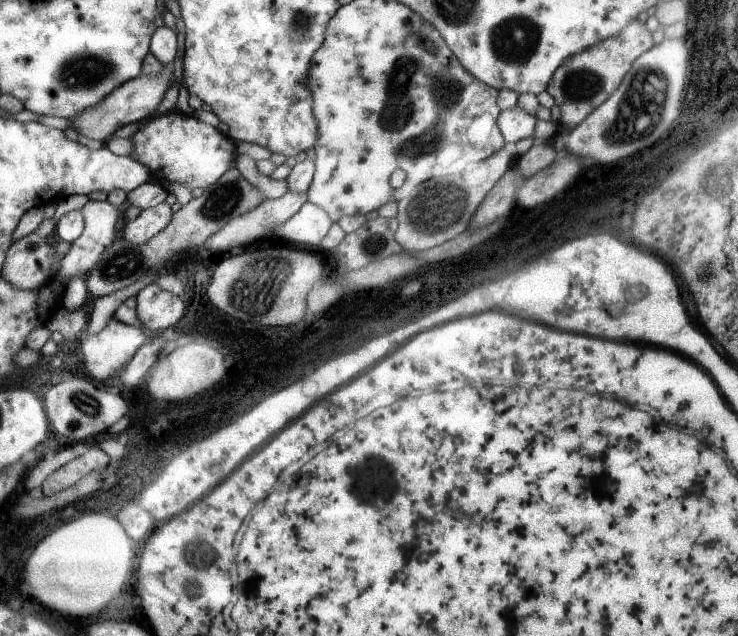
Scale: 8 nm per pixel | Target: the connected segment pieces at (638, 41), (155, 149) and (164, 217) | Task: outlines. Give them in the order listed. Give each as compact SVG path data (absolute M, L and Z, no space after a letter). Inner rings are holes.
M635 19L617 36L576 53L560 65L546 87L547 94L553 98L560 111L559 127L573 129L578 126L599 104L615 92L615 88L629 71L631 62L652 47L651 34L643 26L643 22Z
M179 110L165 113L155 111L141 119L138 124L137 130L128 138L129 141L132 140L132 151L128 153L128 158L142 163L149 170L152 178L159 182L178 183L190 191L194 188L205 189L225 170L235 166L235 158L237 158L235 142L228 136L220 134L215 127L199 121L192 115L184 114Z
M161 202L156 206L141 210L139 216L127 221L119 236L130 243L142 245L160 230L165 229L170 224L172 216L170 207L165 202Z

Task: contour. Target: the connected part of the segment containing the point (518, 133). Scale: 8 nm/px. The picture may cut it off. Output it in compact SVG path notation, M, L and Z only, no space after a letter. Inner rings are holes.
M516 105L503 110L497 119L503 140L512 147L515 143L533 136L537 119Z

